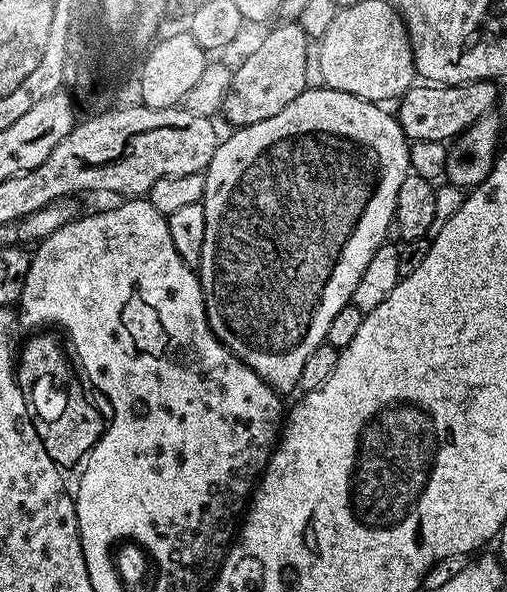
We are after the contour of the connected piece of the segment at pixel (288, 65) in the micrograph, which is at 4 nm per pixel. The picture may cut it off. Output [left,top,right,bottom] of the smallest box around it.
[221,21,312,129]

